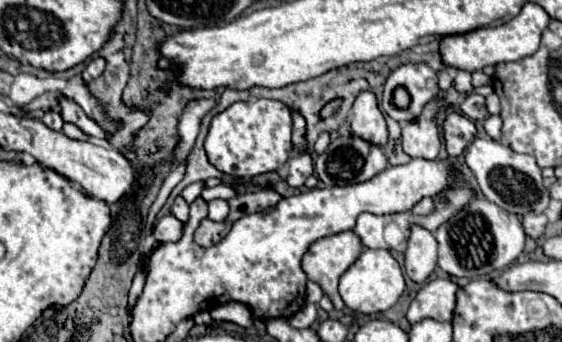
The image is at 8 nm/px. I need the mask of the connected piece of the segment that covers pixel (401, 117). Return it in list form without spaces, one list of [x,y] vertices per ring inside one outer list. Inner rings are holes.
[[[409,63],[409,65],[401,65],[397,67],[389,79],[385,81],[385,91],[383,91],[383,111],[399,121],[399,123],[405,123],[405,121],[411,121],[415,119],[423,107],[439,93],[439,87],[437,87],[437,73],[427,67],[427,65],[415,65],[415,63]],[[395,87],[405,87],[411,95],[411,103],[407,109],[397,109],[393,103],[391,103],[391,97],[393,97],[393,91]]]

